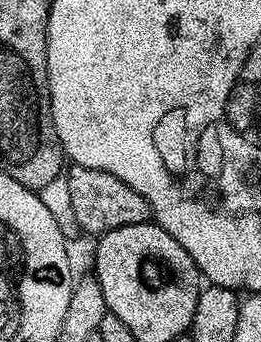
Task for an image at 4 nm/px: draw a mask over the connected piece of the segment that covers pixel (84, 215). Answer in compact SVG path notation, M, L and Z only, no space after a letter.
M72 164L66 170L65 176L69 183L73 212L77 214L77 223L84 234L102 235L117 227L129 227L152 220L153 214L145 195L133 191L133 187L117 179L117 175L109 175L109 171L93 167Z

